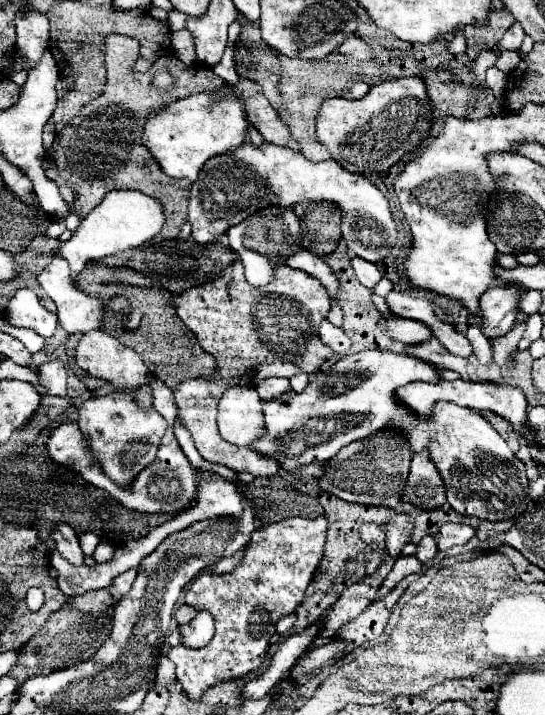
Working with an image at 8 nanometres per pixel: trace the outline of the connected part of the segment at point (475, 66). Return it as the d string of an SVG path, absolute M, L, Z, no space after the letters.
M480 50L478 52L478 56L474 58L474 62L472 62L472 72L474 72L474 84L476 86L486 86L486 82L484 82L484 74L486 74L486 70L490 68L490 66L494 66L494 62L496 62L496 52L494 50Z

